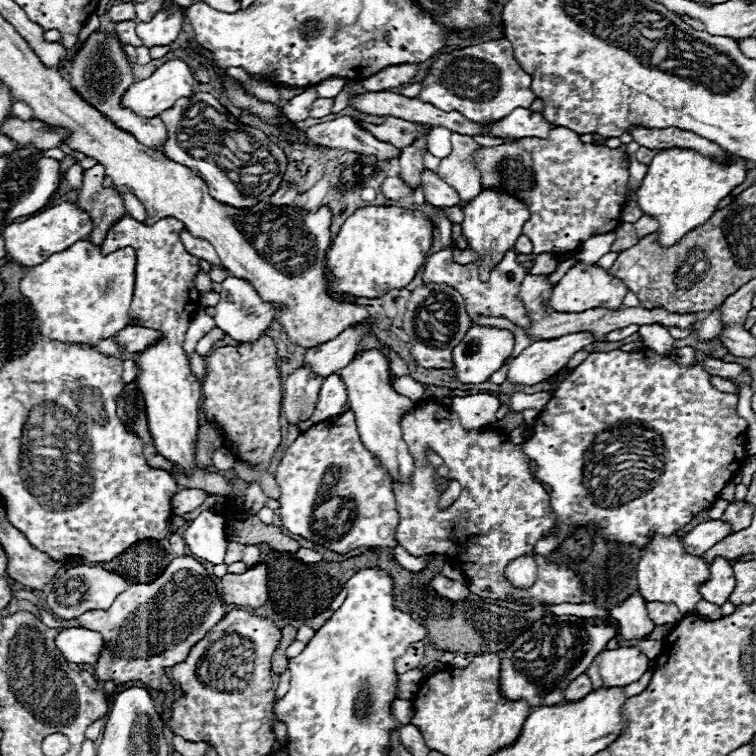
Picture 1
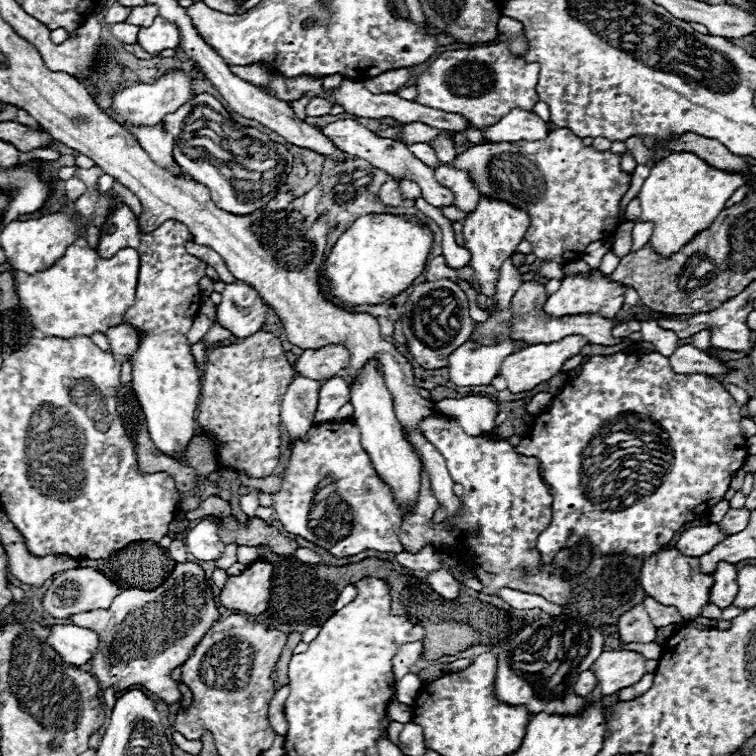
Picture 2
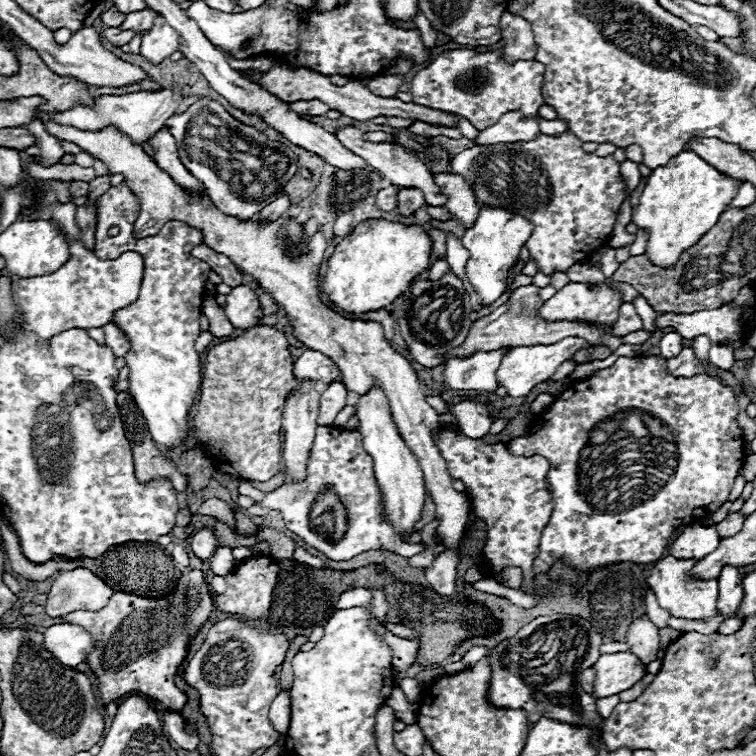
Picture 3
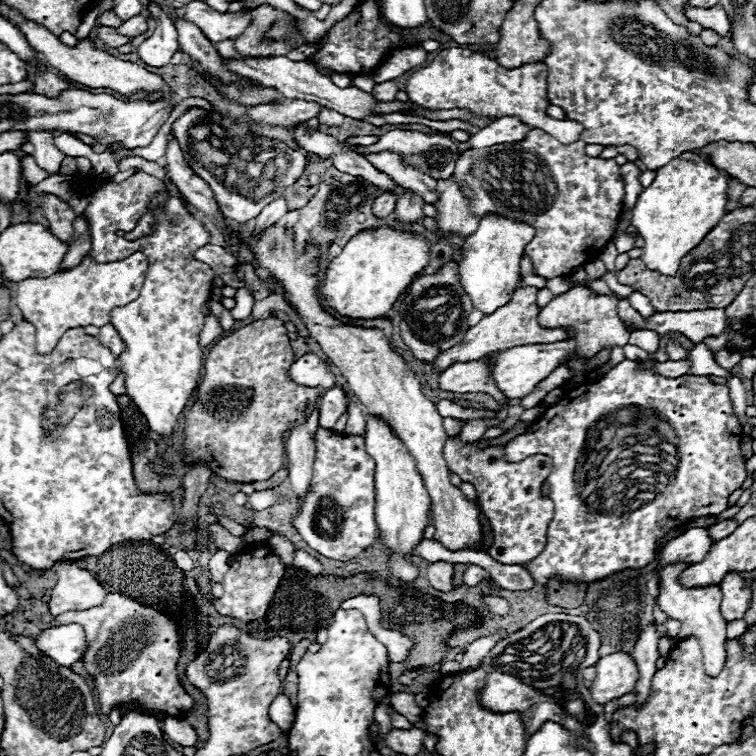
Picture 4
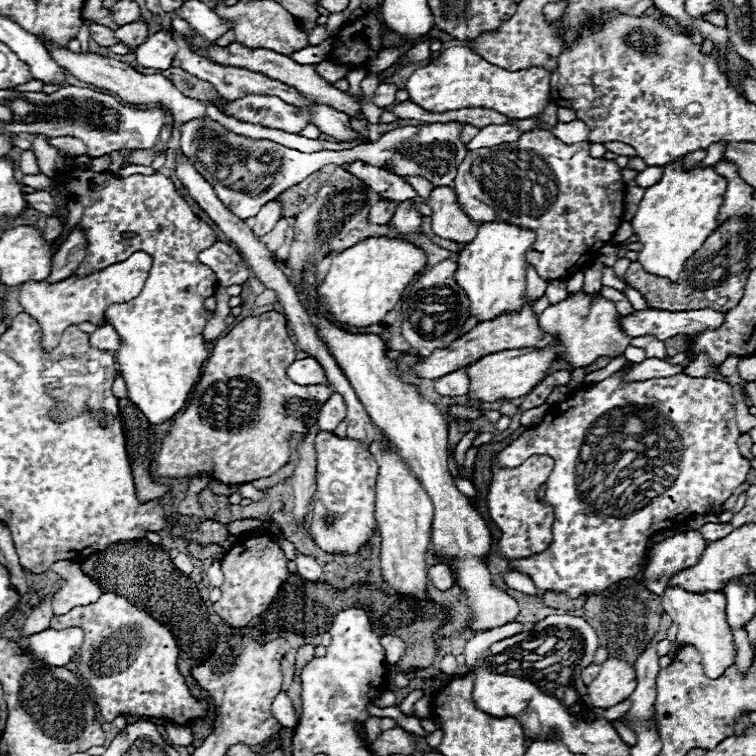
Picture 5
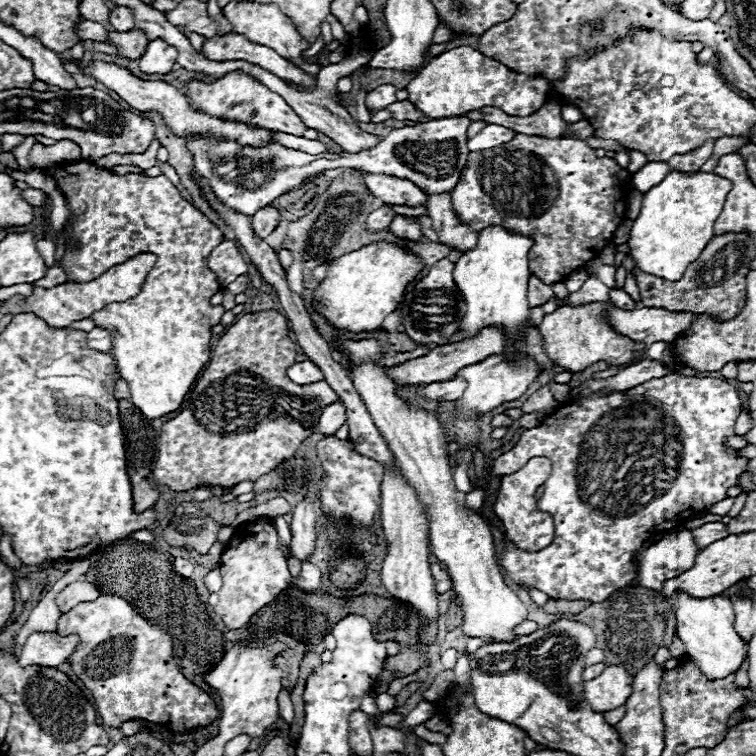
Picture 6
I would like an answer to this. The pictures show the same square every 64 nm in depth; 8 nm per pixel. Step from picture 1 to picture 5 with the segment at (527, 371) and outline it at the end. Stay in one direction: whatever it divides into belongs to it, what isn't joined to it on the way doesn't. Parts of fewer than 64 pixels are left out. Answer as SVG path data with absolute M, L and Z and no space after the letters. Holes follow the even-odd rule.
M546 346L544 350L522 348L522 350L504 350L504 352L484 356L482 360L468 366L468 370L466 370L466 374L470 378L468 396L474 400L474 404L496 402L502 398L508 398L508 400L520 398L520 396L528 394L544 378L546 370L550 368L550 364L558 358L558 354L562 350L564 348L560 348L560 346L556 346L556 348Z

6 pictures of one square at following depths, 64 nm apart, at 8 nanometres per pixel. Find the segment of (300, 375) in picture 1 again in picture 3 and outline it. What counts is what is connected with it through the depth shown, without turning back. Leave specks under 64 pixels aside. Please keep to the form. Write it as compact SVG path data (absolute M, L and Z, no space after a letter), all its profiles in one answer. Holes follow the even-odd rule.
M300 382L300 390L296 396L288 398L286 408L284 408L284 420L282 420L282 430L284 430L284 466L286 466L286 476L288 480L304 480L306 478L306 466L308 466L308 456L314 444L314 434L316 434L316 418L318 418L318 406L320 406L320 392L316 390L316 382Z

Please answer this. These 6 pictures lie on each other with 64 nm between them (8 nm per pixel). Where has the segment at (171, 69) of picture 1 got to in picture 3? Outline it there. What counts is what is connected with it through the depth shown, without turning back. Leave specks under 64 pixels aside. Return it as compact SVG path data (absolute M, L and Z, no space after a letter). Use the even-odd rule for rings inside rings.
M166 88L160 92L134 92L134 94L126 94L126 96L98 96L98 98L94 98L92 106L78 104L78 106L74 106L66 112L54 114L50 118L58 124L74 126L78 130L90 130L90 132L98 132L106 126L116 126L118 132L124 132L134 144L144 146L150 138L154 138L154 134L174 114L180 98L182 98L182 94L178 90L166 90Z

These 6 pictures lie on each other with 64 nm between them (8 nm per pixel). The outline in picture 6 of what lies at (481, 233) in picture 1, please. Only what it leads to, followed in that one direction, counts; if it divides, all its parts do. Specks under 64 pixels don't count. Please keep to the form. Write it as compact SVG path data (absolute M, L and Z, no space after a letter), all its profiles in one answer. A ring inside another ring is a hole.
M492 226L492 228L486 228L484 232L480 232L478 244L472 252L466 252L458 258L456 268L454 268L454 280L456 280L456 286L460 288L460 292L464 294L464 300L468 306L468 310L462 318L462 326L460 326L460 330L466 332L466 338L474 338L482 328L488 328L488 326L502 328L512 340L520 338L520 330L528 324L528 316L530 316L526 290L528 290L528 278L530 278L528 252L532 246L534 246L532 238L516 236L500 226Z

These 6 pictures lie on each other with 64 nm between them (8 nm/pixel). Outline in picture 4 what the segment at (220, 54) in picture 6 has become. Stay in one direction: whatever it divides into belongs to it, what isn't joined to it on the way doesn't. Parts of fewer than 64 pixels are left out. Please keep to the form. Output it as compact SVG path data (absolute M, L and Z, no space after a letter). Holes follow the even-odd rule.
M264 56L264 58L242 58L242 60L228 60L222 58L222 62L228 66L228 70L240 74L240 76L248 76L254 80L260 80L260 84L272 84L274 88L280 88L280 92L284 96L288 96L290 100L308 100L308 102L318 102L320 106L332 108L348 118L354 120L364 120L370 112L374 114L390 114L390 112L400 112L408 106L412 106L410 102L398 102L394 100L392 104L380 104L374 100L374 96L362 92L356 86L348 86L348 88L338 88L332 84L330 78L320 76L318 68L310 62L292 62L286 56Z

